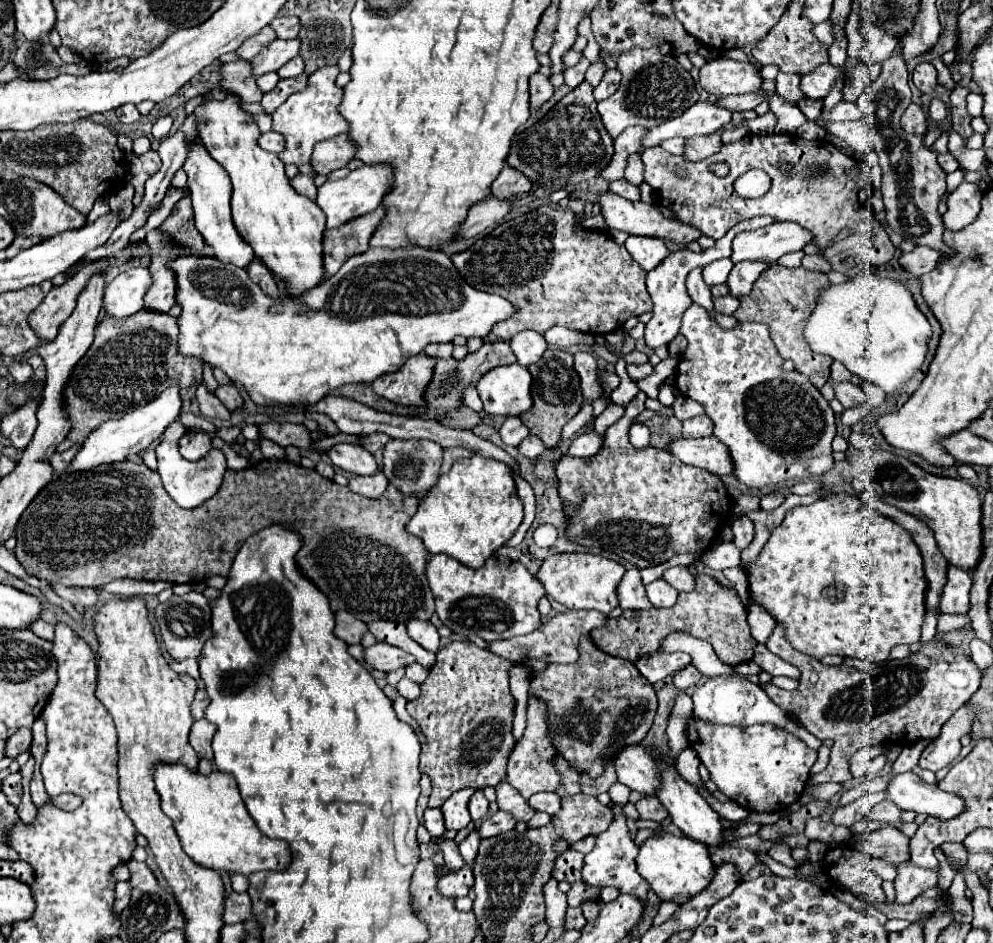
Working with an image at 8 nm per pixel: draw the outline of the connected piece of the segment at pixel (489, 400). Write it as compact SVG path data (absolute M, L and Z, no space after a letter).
M497 366L477 382L483 410L491 416L519 416L531 408L531 374L525 366Z

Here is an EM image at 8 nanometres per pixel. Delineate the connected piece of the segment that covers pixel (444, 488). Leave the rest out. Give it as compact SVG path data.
M473 454L471 458L459 458L453 462L447 474L439 476L435 488L421 500L415 516L409 520L405 530L413 536L419 536L431 554L447 554L469 568L479 568L485 564L495 550L499 550L519 528L523 520L523 504L517 496L517 486L513 480L513 470L493 458L483 458L481 454Z

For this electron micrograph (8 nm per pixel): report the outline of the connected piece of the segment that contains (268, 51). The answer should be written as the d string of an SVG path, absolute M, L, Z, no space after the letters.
M297 38L295 40L273 40L273 44L269 44L269 48L265 48L265 52L261 52L261 56L255 56L255 60L251 62L251 72L255 78L259 78L267 72L275 72L297 54L299 54Z

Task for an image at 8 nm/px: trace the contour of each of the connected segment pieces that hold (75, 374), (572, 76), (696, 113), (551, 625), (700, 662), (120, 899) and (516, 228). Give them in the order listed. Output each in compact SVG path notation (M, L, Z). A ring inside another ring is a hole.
M139 310L125 320L103 318L95 328L95 340L81 362L73 368L69 384L63 388L63 408L71 430L57 446L57 452L85 440L97 424L117 420L135 406L155 400L167 386L199 386L203 380L203 362L177 352L177 318L151 310Z
M583 56L581 62L579 62L577 66L565 70L565 72L563 72L563 76L565 76L565 86L569 86L569 88L577 88L577 86L585 80L585 70L589 68L589 64L591 64L591 62Z
M697 102L689 110L685 110L679 118L649 128L641 140L641 146L643 150L655 148L661 144L661 140L675 138L675 136L683 136L683 138L707 136L725 128L729 122L731 122L729 110L711 102Z
M567 610L561 612L557 616L553 616L549 622L545 622L541 628L537 628L537 632L531 632L529 636L517 636L517 638L509 638L509 640L497 640L497 642L487 642L487 650L507 658L507 660L543 660L547 664L551 662L559 662L559 664L571 664L577 662L579 658L579 636L589 634L593 628L599 628L607 622L605 614L597 612L597 610Z
M671 634L671 636L667 636L663 640L661 650L663 652L682 651L690 654L692 661L694 661L693 665L704 676L713 677L734 673L733 668L722 664L708 642L689 636L689 634L687 636L685 634Z
M117 882L117 900L115 900L115 910L121 912L123 908L127 908L131 900L131 884L129 882Z
M545 204L537 210L515 216L513 220L499 224L487 236L479 238L469 250L455 254L451 260L473 288L499 294L519 308L519 312L511 320L505 320L493 328L493 334L505 342L509 342L517 332L535 330L539 334L545 334L557 324L571 330L603 336L607 332L619 330L631 316L641 316L645 312L651 312L653 308L651 296L645 286L645 272L641 272L639 264L631 258L625 246L619 246L607 232L575 228L575 212L571 212L569 208L563 210Z

